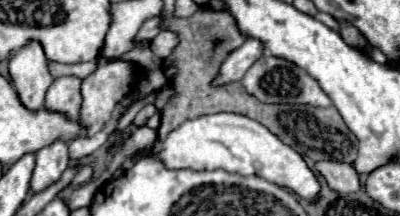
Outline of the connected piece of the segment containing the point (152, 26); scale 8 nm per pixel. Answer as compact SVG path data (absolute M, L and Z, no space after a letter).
M156 16L156 18L152 18L152 20L144 22L144 26L138 30L138 34L136 34L134 42L148 42L148 40L152 40L152 38L160 32L158 24L160 24L160 16Z

